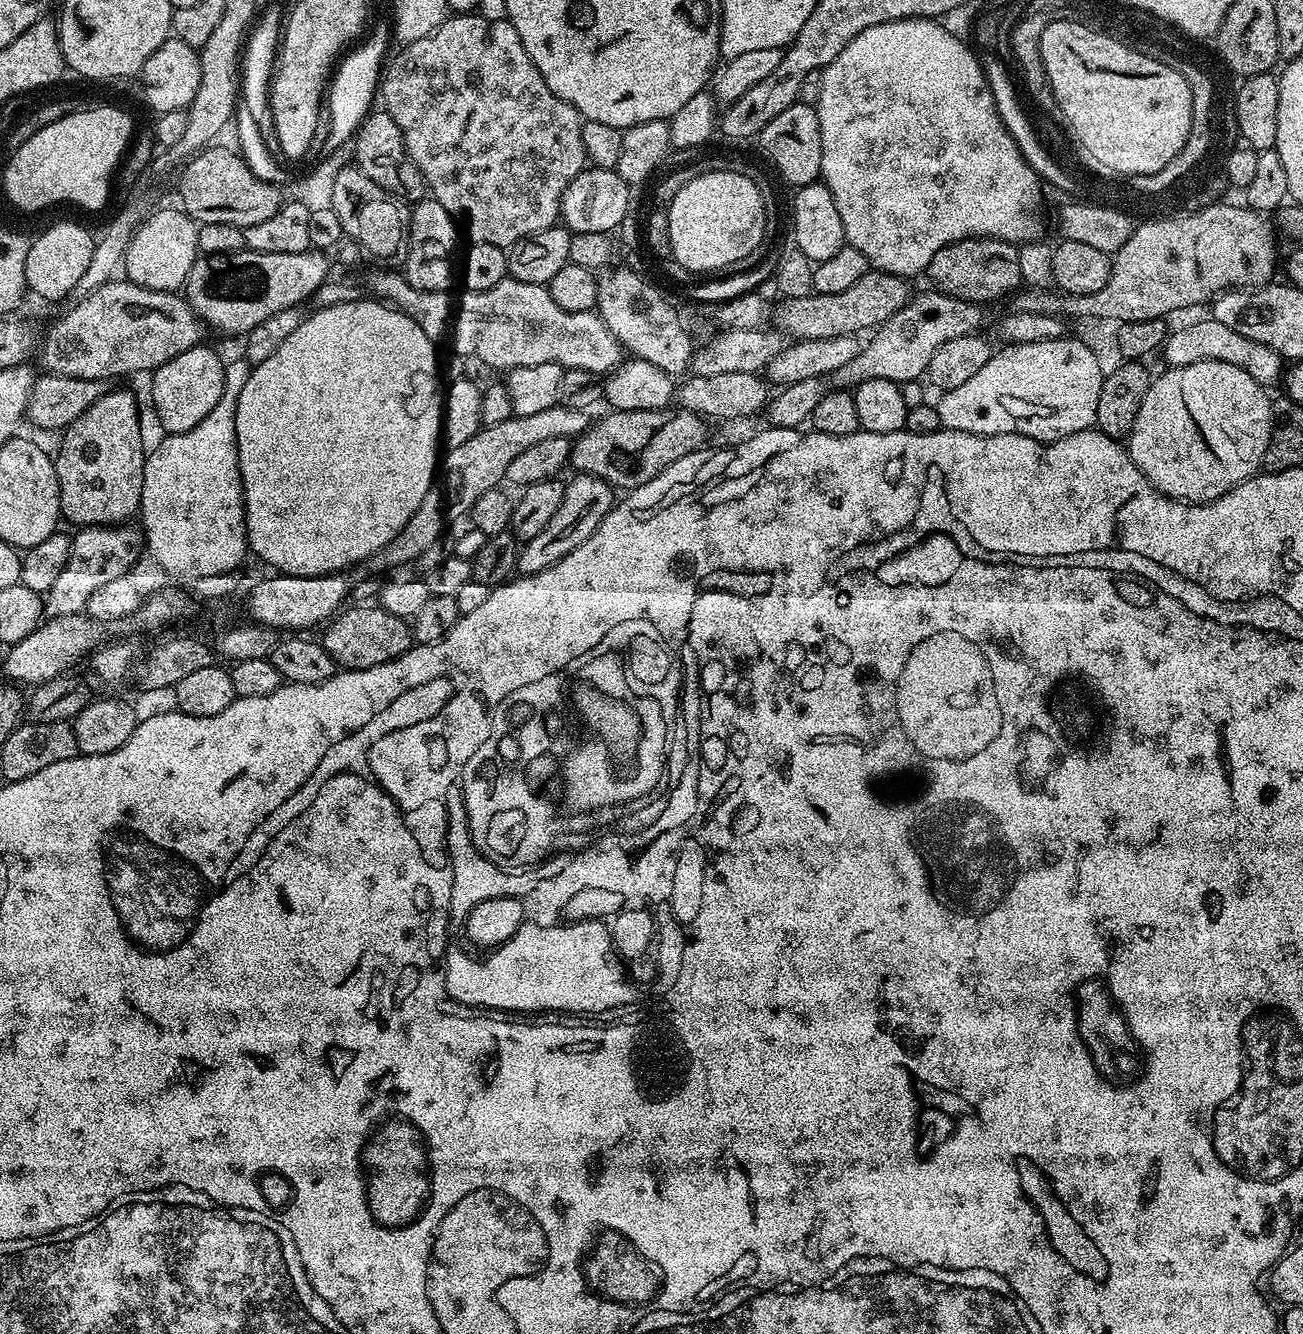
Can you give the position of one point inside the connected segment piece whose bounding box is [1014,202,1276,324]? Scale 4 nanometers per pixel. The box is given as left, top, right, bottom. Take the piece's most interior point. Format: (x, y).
(1167, 265)

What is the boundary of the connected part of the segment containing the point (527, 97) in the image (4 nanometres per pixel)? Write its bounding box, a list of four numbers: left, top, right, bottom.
[379,14,586,250]

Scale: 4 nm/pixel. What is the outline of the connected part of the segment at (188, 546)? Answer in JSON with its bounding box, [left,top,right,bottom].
[142,360,250,582]

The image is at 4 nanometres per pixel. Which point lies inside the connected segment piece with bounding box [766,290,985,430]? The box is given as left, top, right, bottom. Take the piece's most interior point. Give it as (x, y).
(900, 350)

